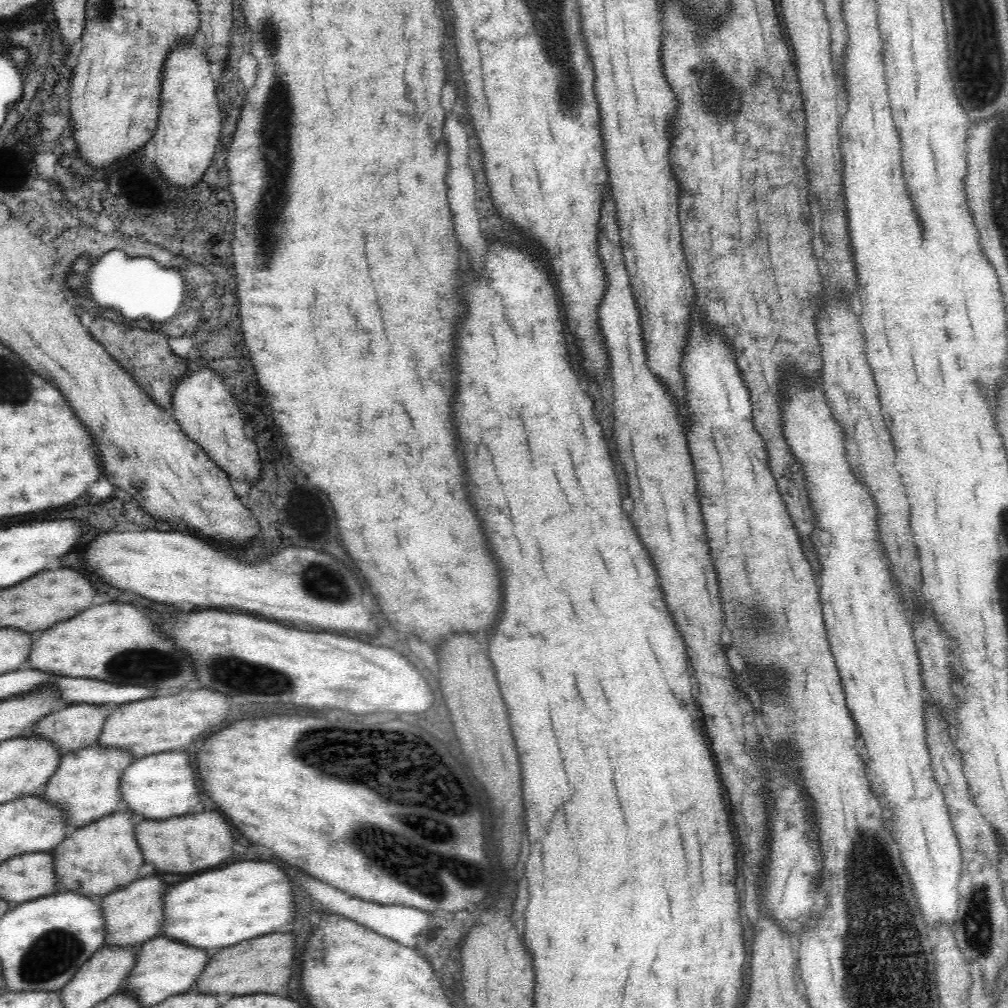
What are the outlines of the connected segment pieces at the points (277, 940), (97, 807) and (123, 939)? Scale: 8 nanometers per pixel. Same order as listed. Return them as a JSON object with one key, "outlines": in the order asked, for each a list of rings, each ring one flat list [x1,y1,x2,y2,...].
{"outlines":[[[268,934,264,938,254,938,240,942,236,946,224,948,212,956,206,964,206,970,200,974,194,988,200,993,232,994,276,994,282,988,288,988,294,972,298,970,298,950,296,934]],[[98,744,67,752,63,754,56,774,48,780,44,797,66,809,71,828,87,825,122,807,120,776,136,759,128,749]],[[156,876,137,878,126,887,106,894,99,899,104,911,104,927,106,927,106,945,118,945,124,948,140,945,161,934,164,924,164,894,166,882]]]}

